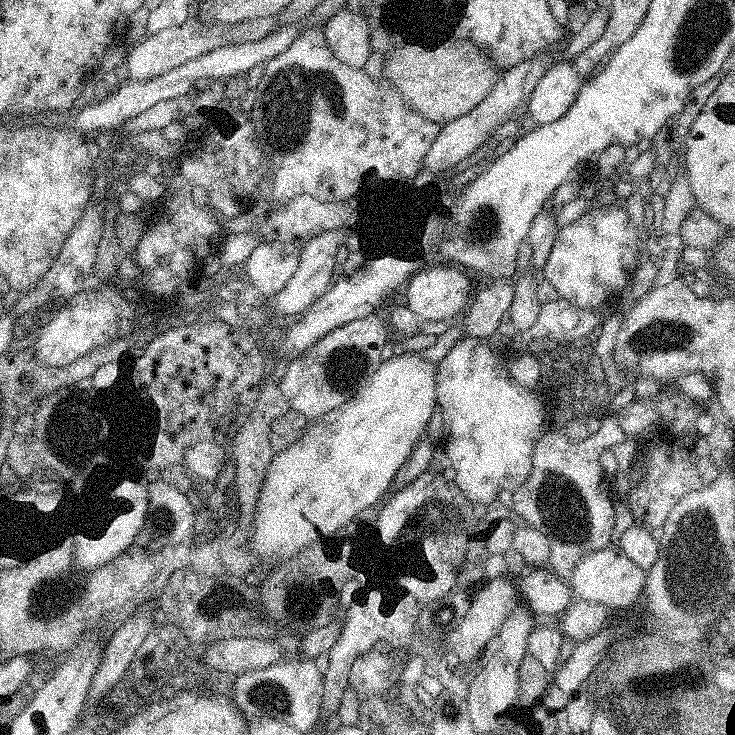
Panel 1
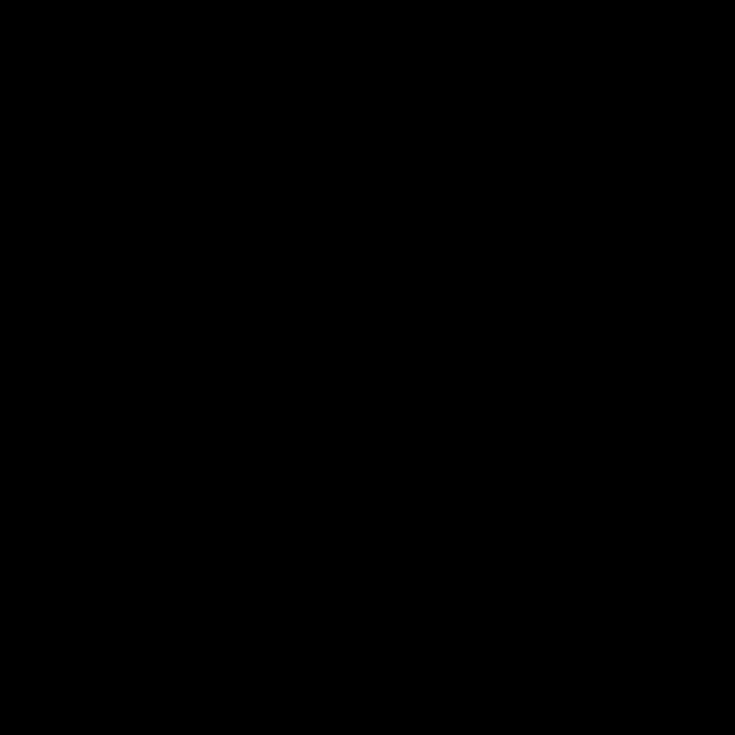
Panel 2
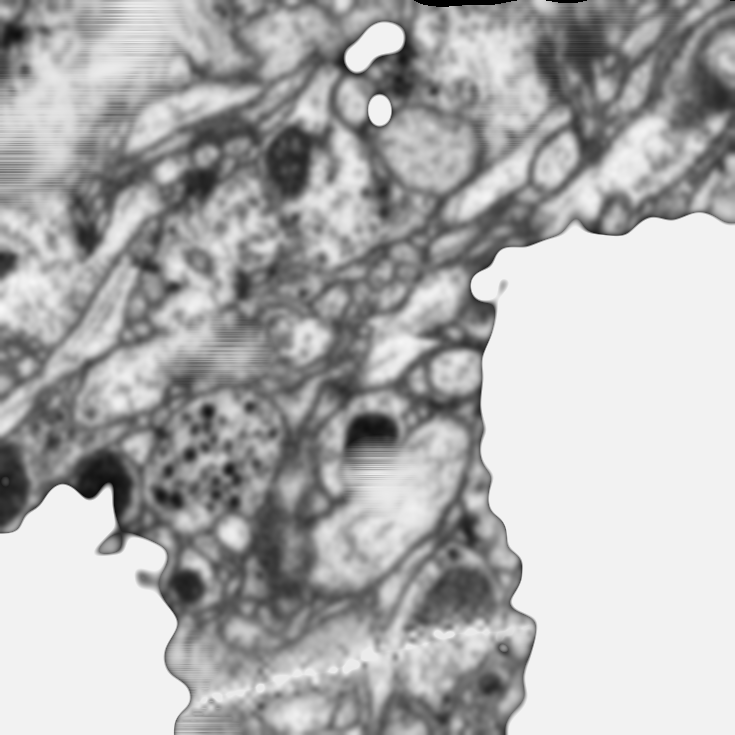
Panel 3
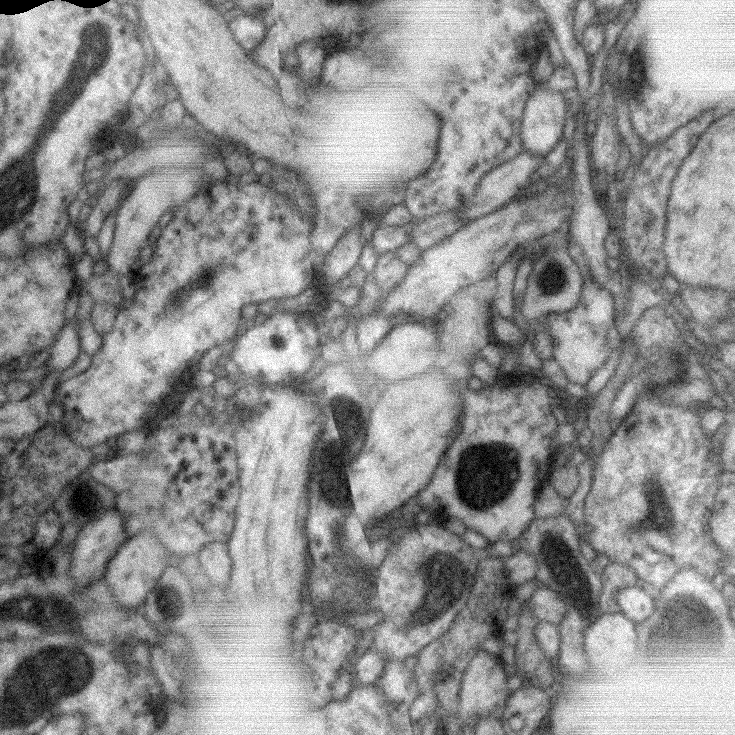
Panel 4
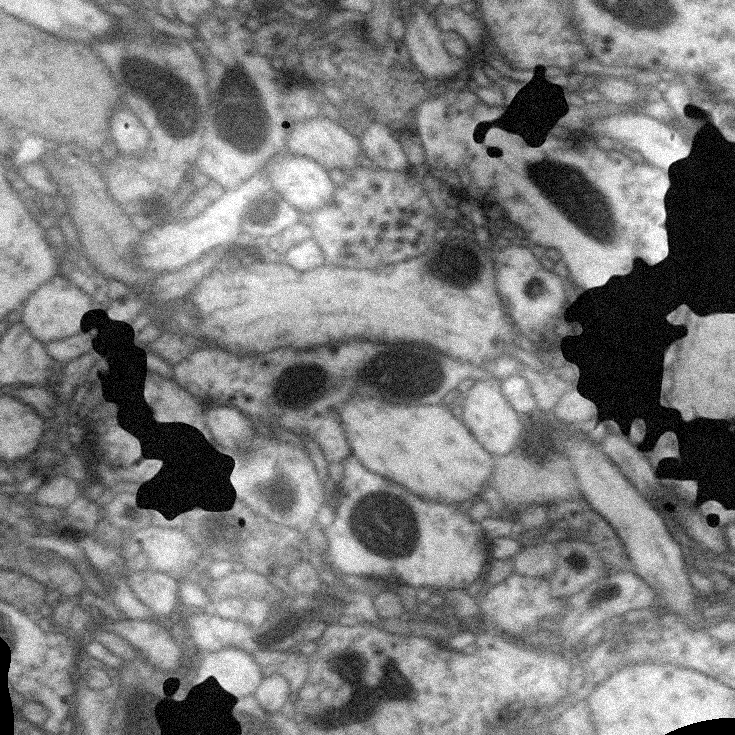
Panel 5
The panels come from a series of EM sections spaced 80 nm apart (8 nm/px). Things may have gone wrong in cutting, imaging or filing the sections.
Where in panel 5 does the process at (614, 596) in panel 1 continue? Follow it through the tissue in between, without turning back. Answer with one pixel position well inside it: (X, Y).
(225, 674)

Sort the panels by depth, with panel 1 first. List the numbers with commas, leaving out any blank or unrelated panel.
1, 3, 4, 5

